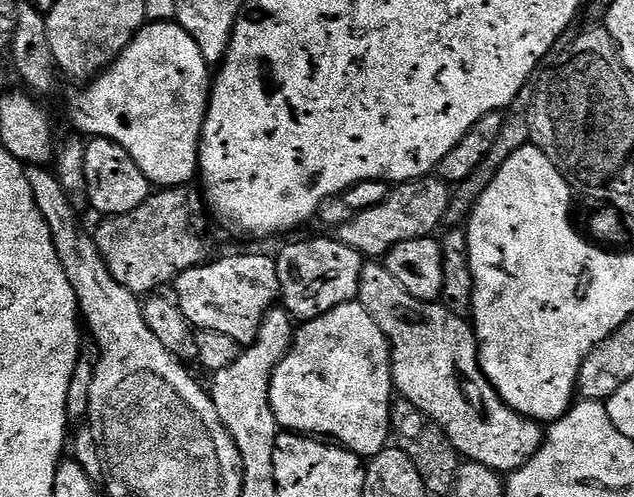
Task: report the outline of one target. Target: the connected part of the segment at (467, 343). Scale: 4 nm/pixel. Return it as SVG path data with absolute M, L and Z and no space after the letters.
M382 263L363 264L356 300L366 308L368 315L372 315L372 319L376 319L376 327L384 331L390 344L390 370L394 388L401 400L420 407L424 415L440 423L448 439L452 439L458 454L466 461L475 461L497 473L509 475L524 467L524 463L536 455L542 446L543 426L528 417L521 417L512 411L512 407L508 407L508 403L504 403L504 399L500 399L484 375L482 364L478 362L478 338L474 336L471 322L467 318L452 315L452 311L445 309L441 303L421 301L408 295L408 291L404 291L404 287L400 287L400 283L388 275Z

